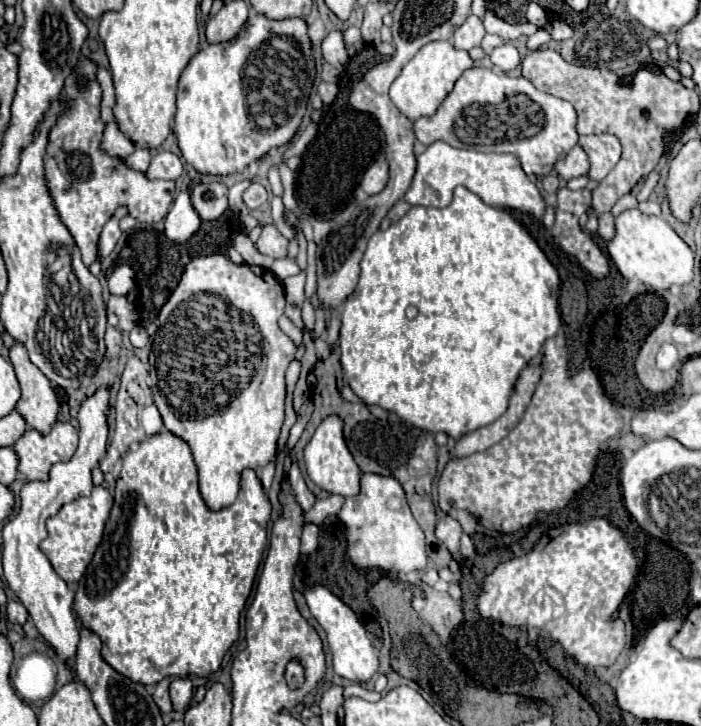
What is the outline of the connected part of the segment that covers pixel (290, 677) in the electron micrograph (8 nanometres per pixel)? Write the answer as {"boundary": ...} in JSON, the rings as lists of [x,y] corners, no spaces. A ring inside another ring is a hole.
{"boundary":[[[292,658],[286,666],[286,682],[288,682],[288,688],[298,688],[302,686],[304,682],[304,666],[300,662],[300,658]]]}

